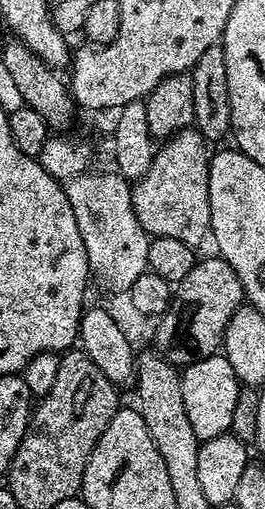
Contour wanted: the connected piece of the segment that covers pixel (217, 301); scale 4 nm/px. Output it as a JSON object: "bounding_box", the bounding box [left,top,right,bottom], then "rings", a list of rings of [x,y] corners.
{"bounding_box":[153,256,244,368],"rings":[[[212,256],[212,258],[205,259],[204,262],[203,259],[196,261],[189,276],[185,276],[185,280],[181,280],[174,287],[167,310],[154,323],[156,324],[155,343],[153,343],[155,353],[176,368],[187,366],[198,357],[207,358],[210,354],[216,353],[223,345],[223,333],[233,312],[237,312],[244,302],[241,280],[237,280],[237,272],[233,272],[233,268],[229,268],[229,264],[224,258]]]}

